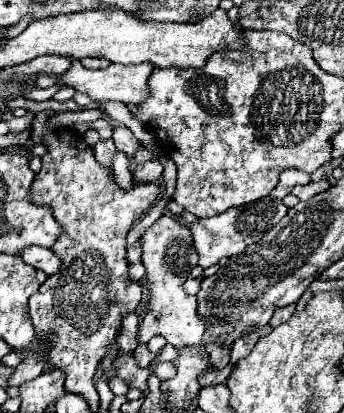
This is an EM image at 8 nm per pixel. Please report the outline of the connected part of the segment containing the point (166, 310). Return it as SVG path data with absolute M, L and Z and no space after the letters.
M161 215L143 235L141 235L141 257L147 269L147 285L149 285L149 313L139 325L139 343L147 343L153 335L163 335L167 343L177 349L193 347L203 349L203 333L205 325L199 321L197 313L197 297L187 295L181 285L185 283L189 271L197 265L195 247L191 245L191 231L187 225L175 221L169 215Z

